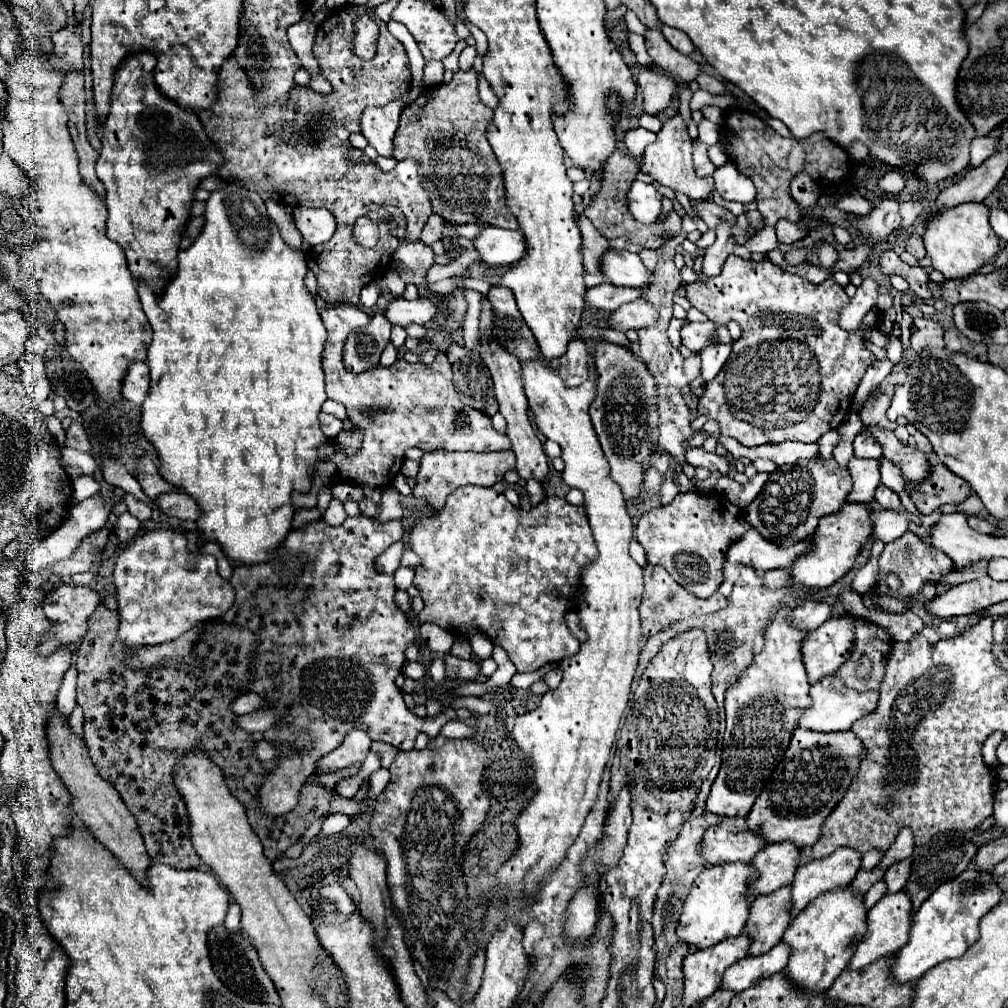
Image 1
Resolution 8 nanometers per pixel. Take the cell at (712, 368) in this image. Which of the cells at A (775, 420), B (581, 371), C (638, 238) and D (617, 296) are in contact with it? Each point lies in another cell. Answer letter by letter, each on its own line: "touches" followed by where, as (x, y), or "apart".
A: touches (722, 366)
B: apart
C: apart
D: apart

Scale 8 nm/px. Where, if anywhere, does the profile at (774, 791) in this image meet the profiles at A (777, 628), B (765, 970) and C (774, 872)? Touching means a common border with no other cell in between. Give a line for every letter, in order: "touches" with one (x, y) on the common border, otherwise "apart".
A: touches (772, 770)
B: apart
C: touches (786, 840)

